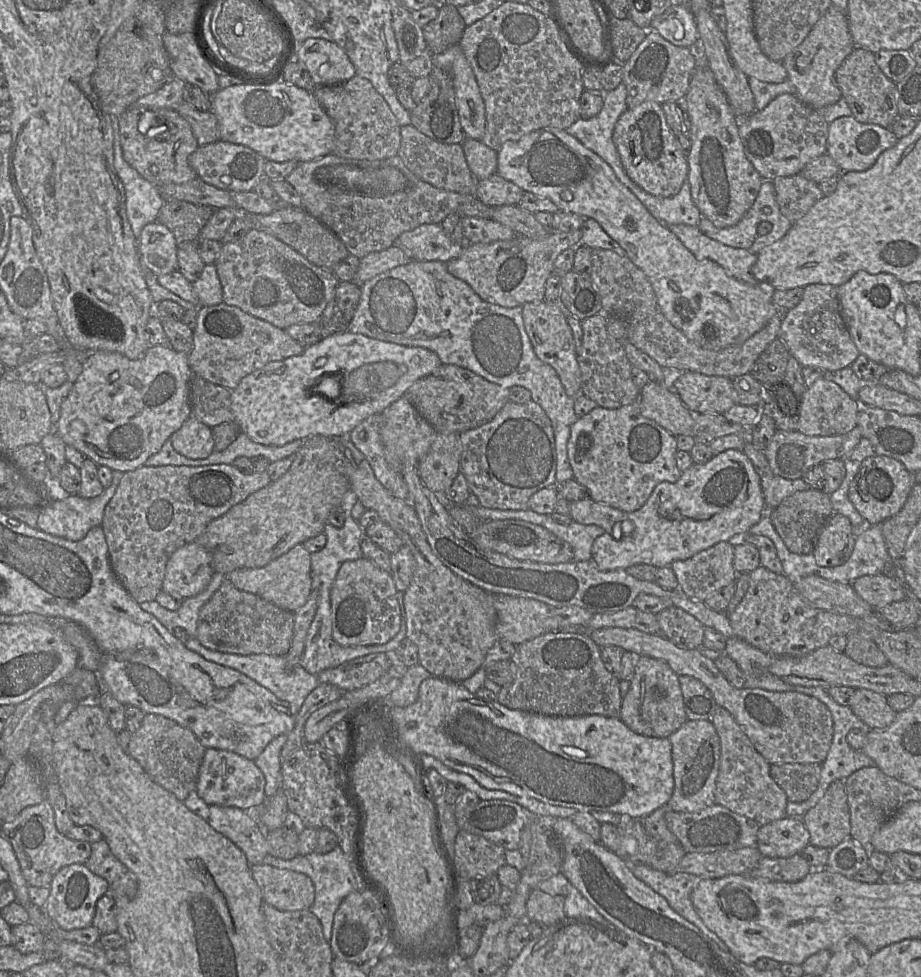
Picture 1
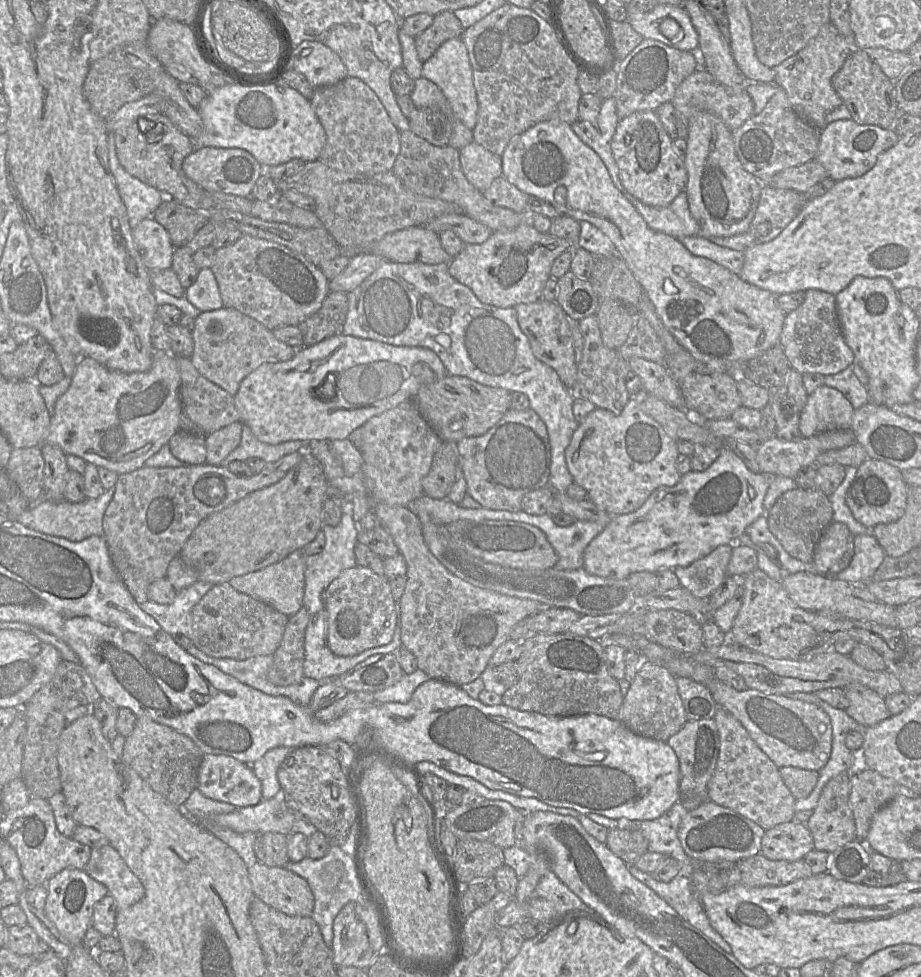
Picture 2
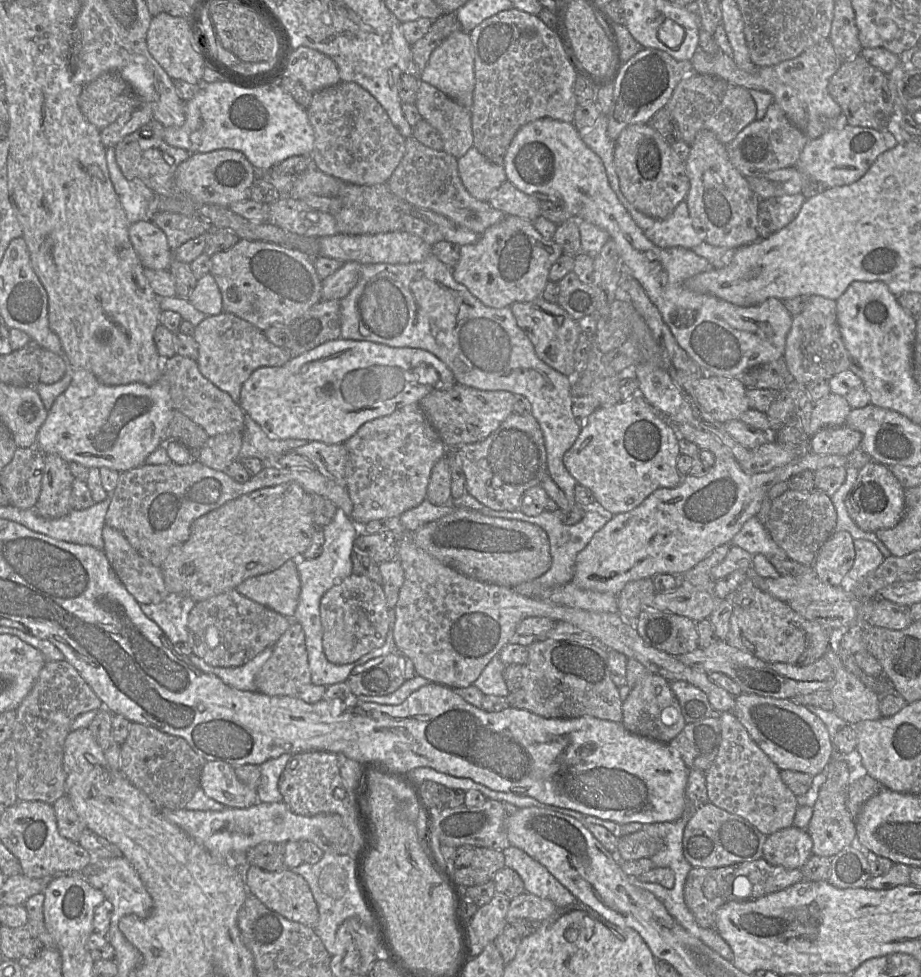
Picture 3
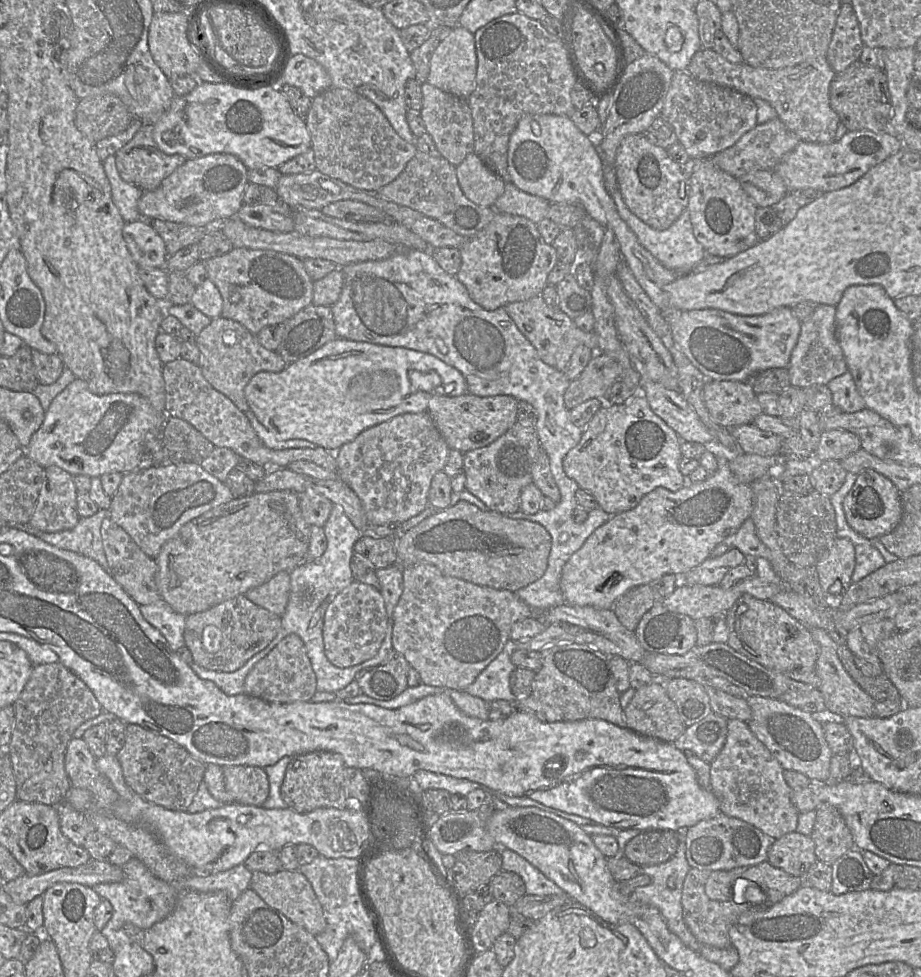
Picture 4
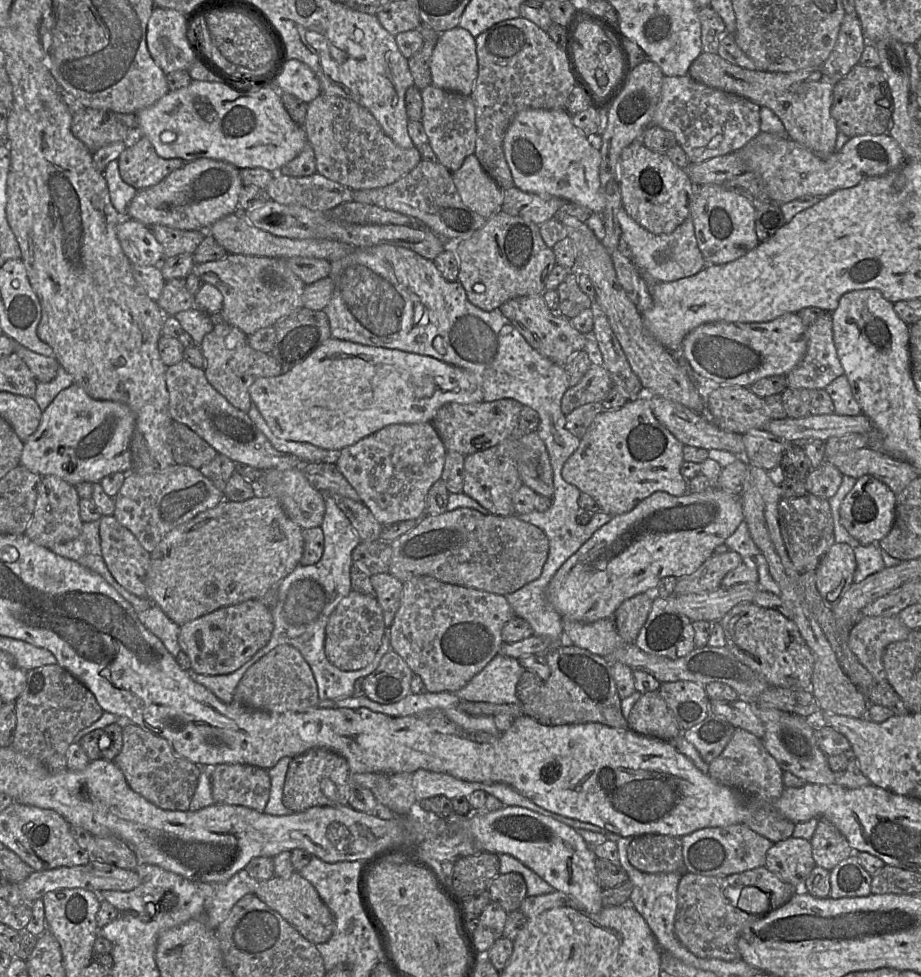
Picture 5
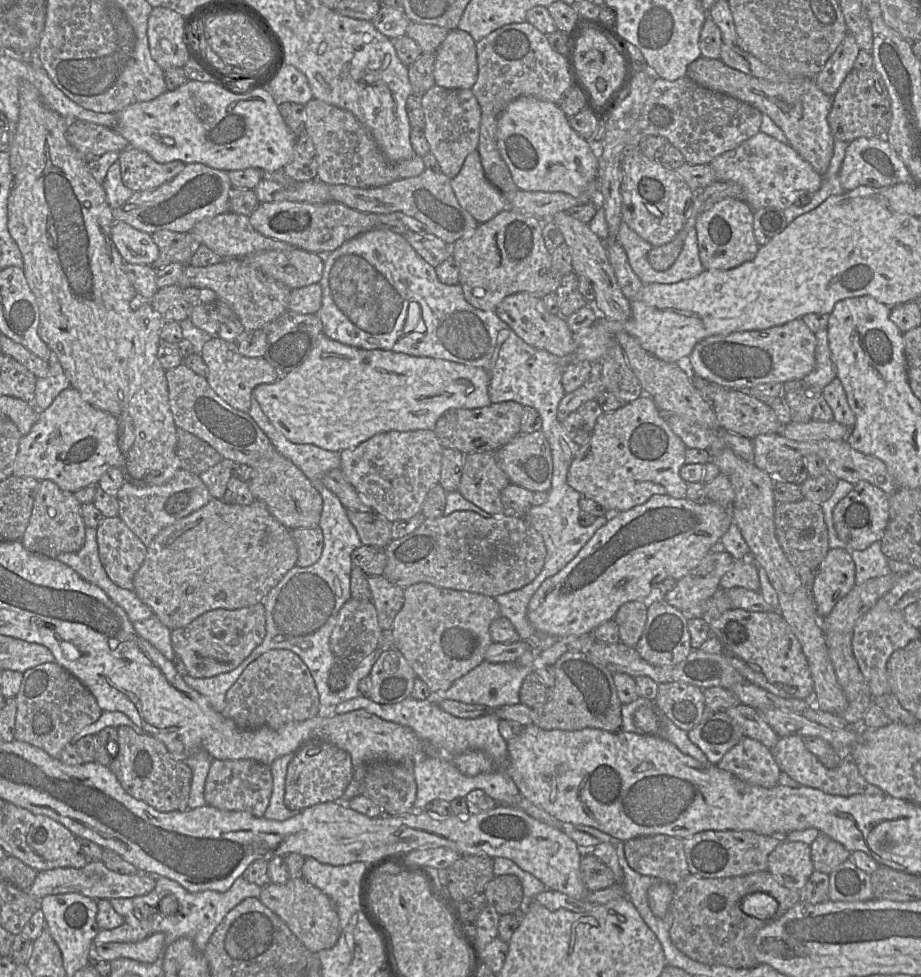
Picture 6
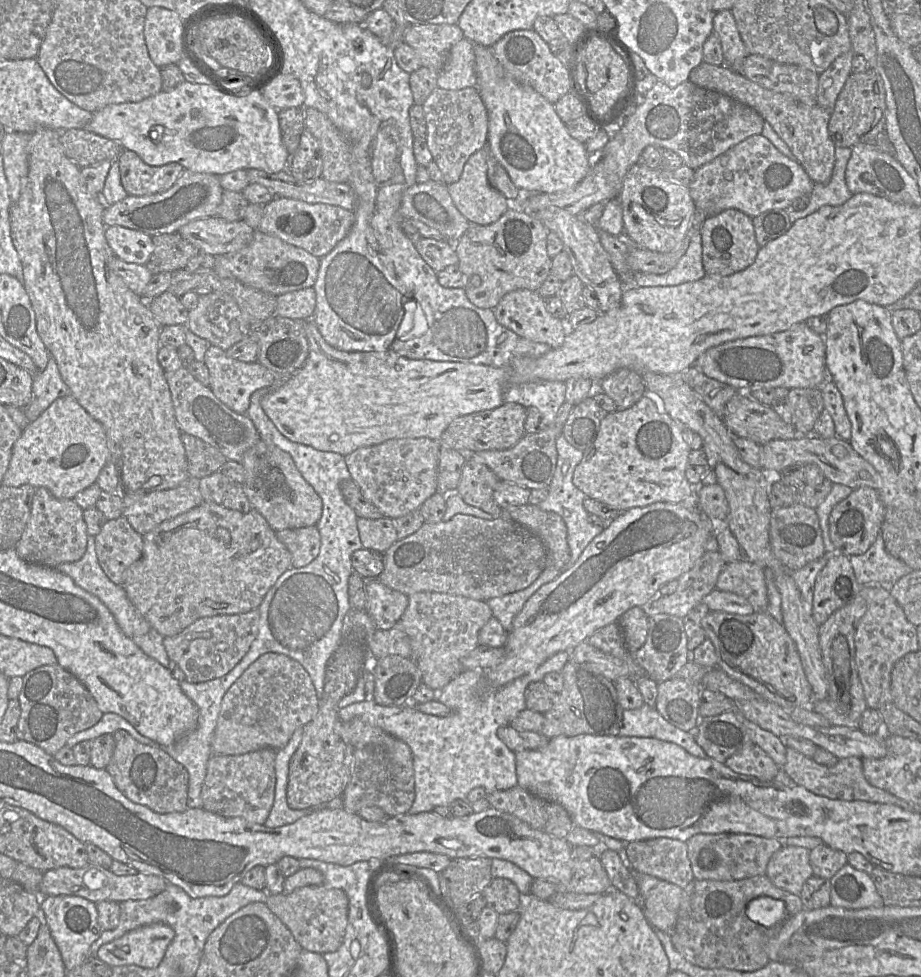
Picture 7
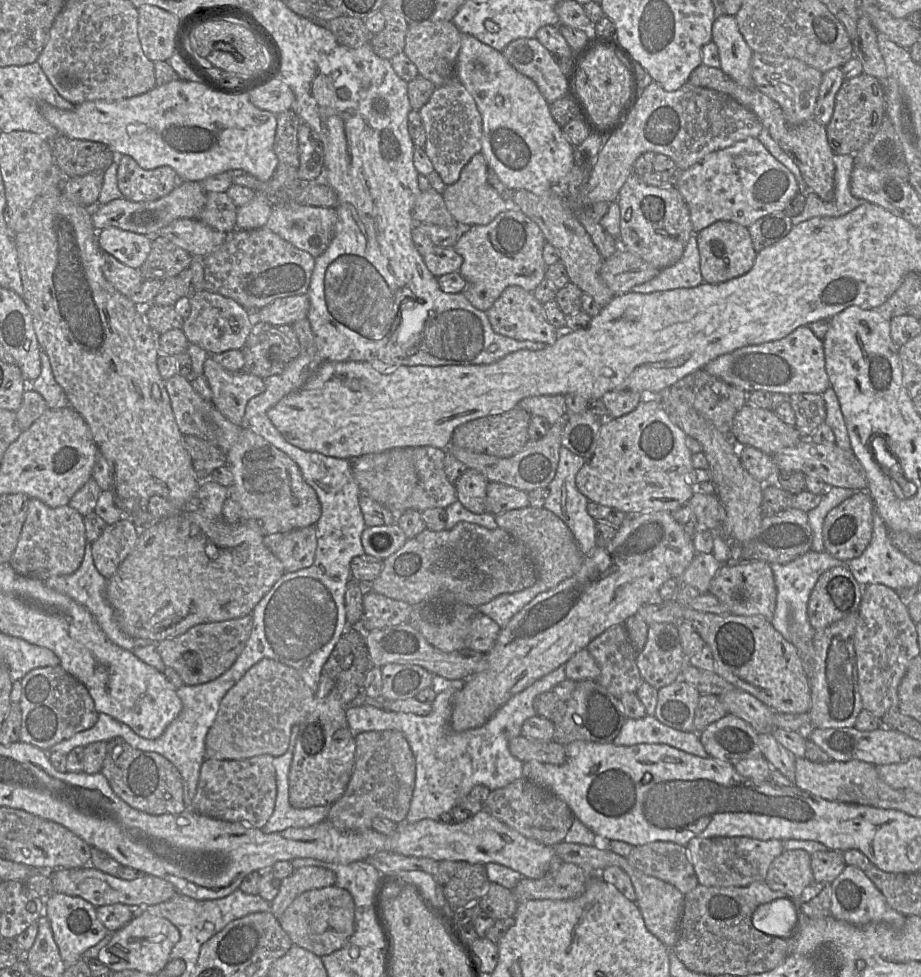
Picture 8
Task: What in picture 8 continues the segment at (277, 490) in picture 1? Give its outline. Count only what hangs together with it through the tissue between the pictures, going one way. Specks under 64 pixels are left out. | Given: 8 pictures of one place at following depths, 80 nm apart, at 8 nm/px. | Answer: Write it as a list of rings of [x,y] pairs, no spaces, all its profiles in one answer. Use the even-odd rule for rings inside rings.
[[[197,497],[186,509],[140,530],[136,546],[108,579],[106,587],[106,598],[120,628],[133,638],[160,642],[177,637],[201,623],[251,614],[256,604],[286,572],[281,561],[266,547],[265,535],[256,520],[230,524],[223,518],[208,518],[202,513]]]

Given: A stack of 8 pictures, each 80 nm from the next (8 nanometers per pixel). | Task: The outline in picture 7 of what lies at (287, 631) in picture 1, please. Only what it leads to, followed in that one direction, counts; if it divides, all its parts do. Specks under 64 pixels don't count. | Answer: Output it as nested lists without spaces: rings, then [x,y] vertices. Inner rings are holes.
[[[258,608],[241,614],[222,614],[197,619],[180,633],[164,637],[163,644],[171,661],[185,674],[186,681],[202,683],[228,674],[245,656],[258,635]]]

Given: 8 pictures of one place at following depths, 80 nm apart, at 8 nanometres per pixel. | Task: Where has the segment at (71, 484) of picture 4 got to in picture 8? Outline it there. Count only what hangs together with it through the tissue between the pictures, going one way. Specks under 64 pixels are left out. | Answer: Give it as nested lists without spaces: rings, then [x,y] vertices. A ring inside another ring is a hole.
[[[30,498],[27,517],[10,565],[17,574],[42,581],[70,575],[83,561],[87,543],[85,530],[83,515],[70,505],[52,508],[39,499]]]

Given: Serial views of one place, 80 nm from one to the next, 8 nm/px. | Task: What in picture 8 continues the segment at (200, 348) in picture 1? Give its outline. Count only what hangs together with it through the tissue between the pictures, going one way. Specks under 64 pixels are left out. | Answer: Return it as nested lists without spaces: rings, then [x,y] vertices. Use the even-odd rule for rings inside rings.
[[[208,356],[204,362],[203,374],[208,380],[212,391],[212,403],[230,422],[243,427],[245,423],[245,408],[248,401],[265,391],[264,379],[245,371],[230,372],[218,364],[212,356]]]

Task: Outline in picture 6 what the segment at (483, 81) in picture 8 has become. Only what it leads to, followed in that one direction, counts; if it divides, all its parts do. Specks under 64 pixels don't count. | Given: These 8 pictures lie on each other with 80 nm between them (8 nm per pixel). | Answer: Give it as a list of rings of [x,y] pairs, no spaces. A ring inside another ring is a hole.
[[[529,96],[513,100],[498,119],[496,141],[500,155],[520,191],[562,192],[579,198],[596,182],[598,159],[588,141],[572,129],[569,118],[556,103]]]

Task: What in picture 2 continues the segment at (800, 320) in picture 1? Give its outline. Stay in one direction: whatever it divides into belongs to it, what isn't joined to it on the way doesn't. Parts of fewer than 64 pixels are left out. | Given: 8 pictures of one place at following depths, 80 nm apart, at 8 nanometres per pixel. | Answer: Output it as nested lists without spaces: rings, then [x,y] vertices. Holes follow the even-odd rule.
[[[818,289],[806,290],[803,303],[797,309],[786,314],[779,344],[790,367],[802,375],[805,373],[834,375],[853,365],[855,360],[842,333],[836,296]]]

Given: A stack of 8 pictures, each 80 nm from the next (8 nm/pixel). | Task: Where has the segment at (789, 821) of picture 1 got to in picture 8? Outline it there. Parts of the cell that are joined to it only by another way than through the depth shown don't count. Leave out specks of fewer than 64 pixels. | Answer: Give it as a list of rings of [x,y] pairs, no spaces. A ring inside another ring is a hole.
[[[802,849],[784,850],[769,866],[765,882],[772,890],[785,893],[787,898],[799,899],[805,887],[814,882],[811,854]]]

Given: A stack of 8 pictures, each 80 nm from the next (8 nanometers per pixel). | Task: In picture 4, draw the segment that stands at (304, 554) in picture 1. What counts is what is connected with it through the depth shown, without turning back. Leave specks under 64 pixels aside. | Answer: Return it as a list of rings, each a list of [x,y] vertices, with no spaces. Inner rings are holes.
[[[281,571],[268,582],[250,589],[244,596],[254,604],[282,616],[290,595],[290,571]]]

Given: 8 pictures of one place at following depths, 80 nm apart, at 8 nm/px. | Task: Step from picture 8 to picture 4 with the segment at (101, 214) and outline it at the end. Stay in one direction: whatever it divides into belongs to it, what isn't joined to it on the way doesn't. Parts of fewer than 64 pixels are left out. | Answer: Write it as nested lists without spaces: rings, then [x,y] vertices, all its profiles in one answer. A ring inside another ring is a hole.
[[[214,153],[187,159],[164,178],[158,188],[144,191],[138,200],[138,210],[145,220],[162,219],[191,226],[216,226],[237,216],[249,183],[247,173],[248,168],[233,154]]]

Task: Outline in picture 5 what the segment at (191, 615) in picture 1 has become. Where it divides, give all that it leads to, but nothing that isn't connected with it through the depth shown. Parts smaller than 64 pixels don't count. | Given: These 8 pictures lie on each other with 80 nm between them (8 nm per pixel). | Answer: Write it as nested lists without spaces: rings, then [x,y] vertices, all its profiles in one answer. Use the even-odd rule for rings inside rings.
[[[156,605],[138,614],[139,621],[154,634],[174,657],[181,651],[178,644],[180,626],[171,621]]]

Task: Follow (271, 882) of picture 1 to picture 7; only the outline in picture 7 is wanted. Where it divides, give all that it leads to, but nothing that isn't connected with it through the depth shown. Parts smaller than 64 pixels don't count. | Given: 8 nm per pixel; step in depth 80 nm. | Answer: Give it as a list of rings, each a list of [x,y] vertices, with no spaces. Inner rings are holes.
[[[308,885],[290,894],[268,895],[265,904],[291,931],[303,949],[314,953],[335,952],[343,943],[348,923],[346,893],[324,885]]]

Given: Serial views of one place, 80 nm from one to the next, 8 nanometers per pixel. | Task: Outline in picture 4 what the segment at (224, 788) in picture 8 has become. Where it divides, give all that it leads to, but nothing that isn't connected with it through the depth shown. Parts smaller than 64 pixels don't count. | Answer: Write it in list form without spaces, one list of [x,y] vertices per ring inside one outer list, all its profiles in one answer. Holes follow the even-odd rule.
[[[225,766],[225,788],[232,803],[262,807],[269,796],[269,779],[265,770],[258,766]]]

